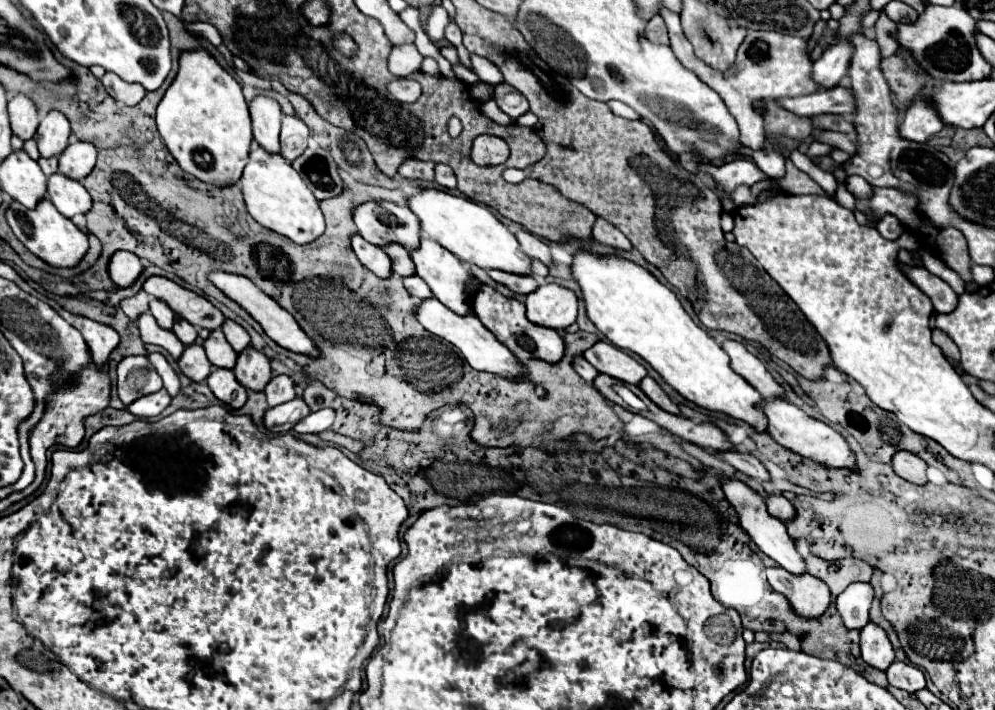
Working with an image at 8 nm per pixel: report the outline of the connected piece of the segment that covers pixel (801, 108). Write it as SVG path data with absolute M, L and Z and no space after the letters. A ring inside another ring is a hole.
M833 87L827 91L817 91L813 95L805 97L793 97L793 99L777 99L777 105L781 109L787 109L795 115L811 117L819 113L837 113L837 115L851 115L853 113L853 95L847 87Z

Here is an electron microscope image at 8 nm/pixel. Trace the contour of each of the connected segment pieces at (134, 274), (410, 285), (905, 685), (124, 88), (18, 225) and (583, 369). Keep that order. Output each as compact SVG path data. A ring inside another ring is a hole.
M117 251L109 263L109 275L121 289L131 287L139 279L143 269L145 267L141 265L139 257L127 251Z
M413 275L413 277L405 277L405 279L403 279L403 285L405 285L405 289L409 291L409 295L413 295L413 297L417 297L417 299L433 297L429 285L427 285L421 277L417 277L417 275Z
M895 661L887 669L887 679L889 679L889 685L893 685L897 689L903 689L907 693L917 693L919 689L925 689L923 673L917 667L909 665L909 663Z
M106 72L101 81L103 81L103 87L107 89L107 93L123 105L137 105L145 97L145 89L141 85L125 83L115 73Z
M43 199L35 211L25 209L17 201L11 201L11 207L7 211L7 223L29 251L33 255L37 255L39 259L43 259L51 267L57 267L57 269L77 267L81 263L81 259L85 257L85 253L89 251L87 235L81 233L73 225L73 221L69 221L67 217L61 217L61 213L57 213L55 205L49 203L47 199Z
M577 357L575 363L573 363L573 367L575 367L575 371L577 371L577 373L587 381L587 383L593 383L595 377L599 375L597 369L593 369L593 365L589 365L583 357Z

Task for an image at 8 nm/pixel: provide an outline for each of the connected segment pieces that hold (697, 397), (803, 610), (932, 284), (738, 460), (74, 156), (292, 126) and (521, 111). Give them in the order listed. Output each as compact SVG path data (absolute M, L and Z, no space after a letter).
M579 249L571 263L571 271L581 285L587 317L615 347L637 353L665 379L667 385L671 385L683 399L695 403L697 407L745 421L755 431L767 431L767 417L761 409L763 397L759 391L755 391L739 373L731 369L729 355L683 311L679 299L667 285L659 283L647 269L637 263L625 261L621 257L599 257L587 249Z
M771 567L767 569L767 579L777 593L783 593L787 597L789 607L793 609L793 613L799 613L799 617L821 617L831 603L829 587L809 573L793 577L785 569Z
M901 265L903 271L907 273L907 277L921 289L927 293L927 297L931 297L931 303L935 307L937 313L953 313L953 309L957 307L957 293L939 277L931 275L927 269L923 267L905 267Z
M729 449L729 451L717 451L731 467L735 467L737 471L749 475L749 477L755 477L755 479L761 479L761 481L769 481L769 473L767 469L761 465L761 461L757 457L753 457L751 453L741 453L737 449Z
M75 141L59 155L59 171L65 173L65 177L69 179L81 181L93 171L95 159L97 159L95 145L89 145L87 141Z
M285 115L283 127L281 127L281 151L287 161L297 159L305 149L309 141L309 129L299 117Z
M507 83L497 85L493 97L495 97L497 105L499 105L513 121L517 121L521 115L525 115L525 113L529 111L527 99L525 99L517 89L513 89L513 87L507 85Z

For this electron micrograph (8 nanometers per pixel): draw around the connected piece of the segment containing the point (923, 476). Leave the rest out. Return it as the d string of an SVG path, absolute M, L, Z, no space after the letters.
M895 453L893 455L893 469L895 473L899 473L899 477L917 483L917 485L925 485L927 483L927 463L923 459L919 459L913 453Z

